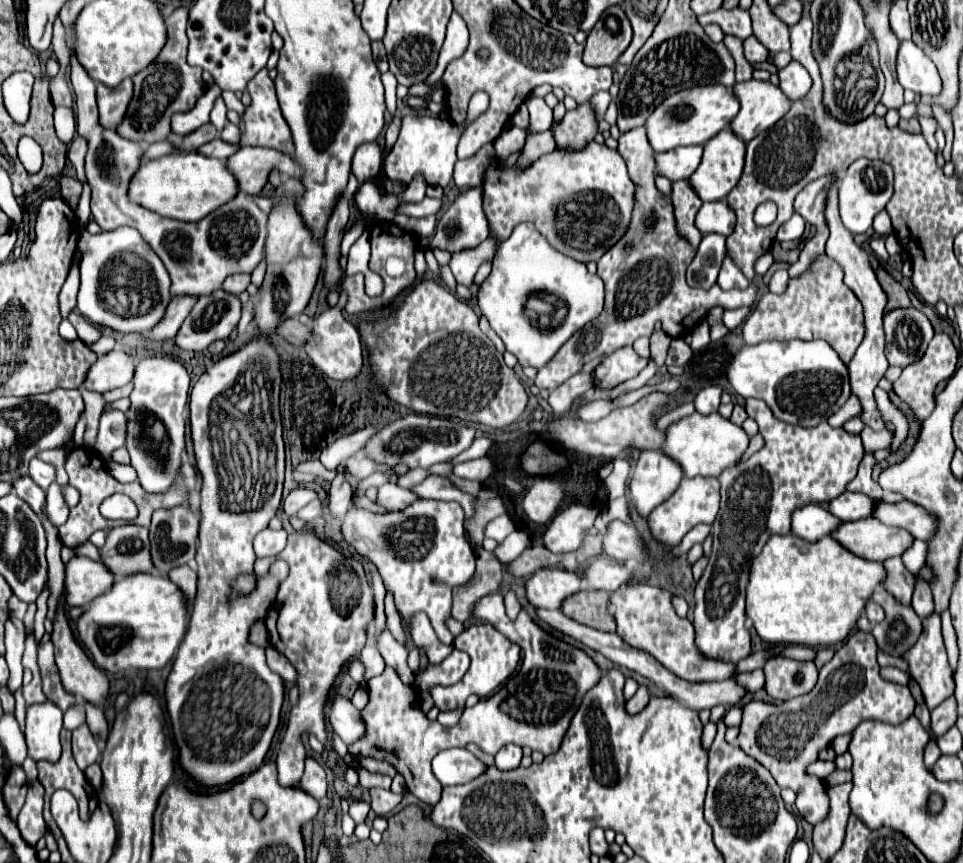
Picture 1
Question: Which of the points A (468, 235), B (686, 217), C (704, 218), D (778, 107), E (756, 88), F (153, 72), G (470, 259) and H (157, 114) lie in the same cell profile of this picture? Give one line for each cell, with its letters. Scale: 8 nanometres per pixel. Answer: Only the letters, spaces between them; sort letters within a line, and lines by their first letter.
A
B
C
D E
F H
G

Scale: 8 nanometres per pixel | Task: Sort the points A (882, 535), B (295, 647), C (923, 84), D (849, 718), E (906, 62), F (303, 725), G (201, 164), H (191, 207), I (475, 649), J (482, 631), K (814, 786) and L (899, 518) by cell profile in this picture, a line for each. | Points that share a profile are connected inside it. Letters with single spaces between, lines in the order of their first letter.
A
B F
C E
D K
G H
I J
L

